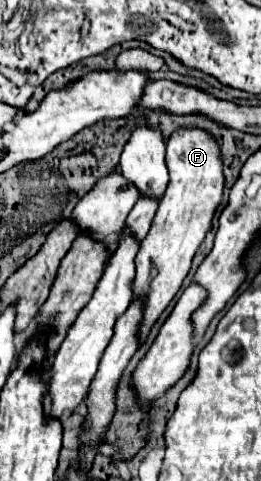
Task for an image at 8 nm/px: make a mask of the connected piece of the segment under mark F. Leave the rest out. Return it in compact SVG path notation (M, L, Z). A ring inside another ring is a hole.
M181 126L169 136L167 168L171 178L169 186L159 202L151 230L147 238L141 242L141 250L135 258L137 276L133 282L133 294L147 296L147 308L141 326L141 342L145 340L153 322L159 318L159 314L167 308L167 304L181 288L191 268L191 260L211 228L211 220L221 202L225 186L221 146L217 138L203 128Z

